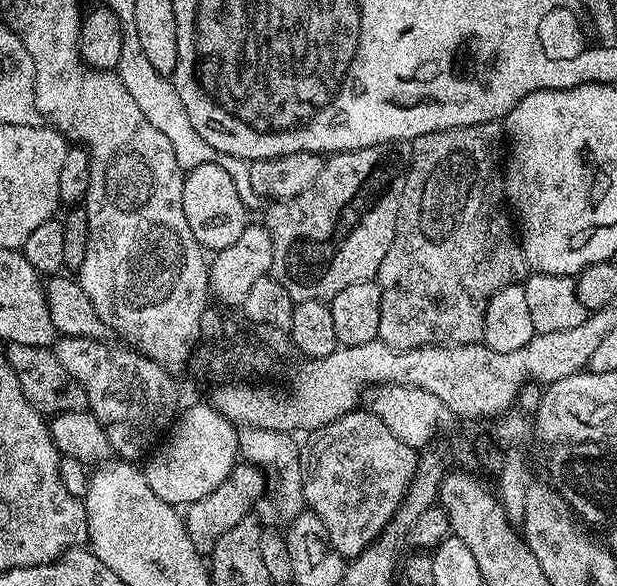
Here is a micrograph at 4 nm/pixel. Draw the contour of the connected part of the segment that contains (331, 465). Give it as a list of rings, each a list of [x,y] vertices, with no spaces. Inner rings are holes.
[[[356,410],[339,416],[333,422],[310,433],[311,440],[305,444],[303,465],[303,498],[306,507],[321,518],[325,530],[329,530],[329,542],[344,558],[361,554],[383,532],[383,527],[393,518],[399,503],[403,501],[405,490],[415,476],[419,465],[416,449],[405,446],[401,438],[389,431],[389,426],[377,418],[370,410]]]

